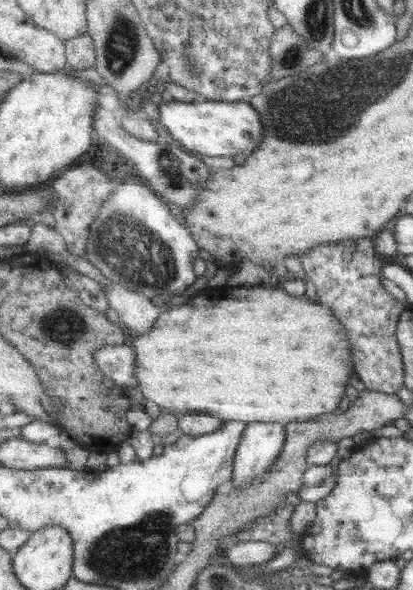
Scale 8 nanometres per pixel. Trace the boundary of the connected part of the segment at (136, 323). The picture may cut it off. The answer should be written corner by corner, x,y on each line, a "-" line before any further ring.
111,281
103,290
111,308
118,313
120,322
128,328
129,337
146,334
164,311
152,302
152,298
130,290
121,283

